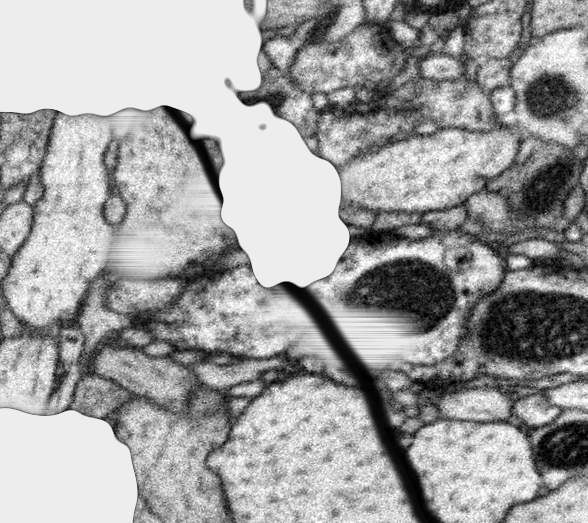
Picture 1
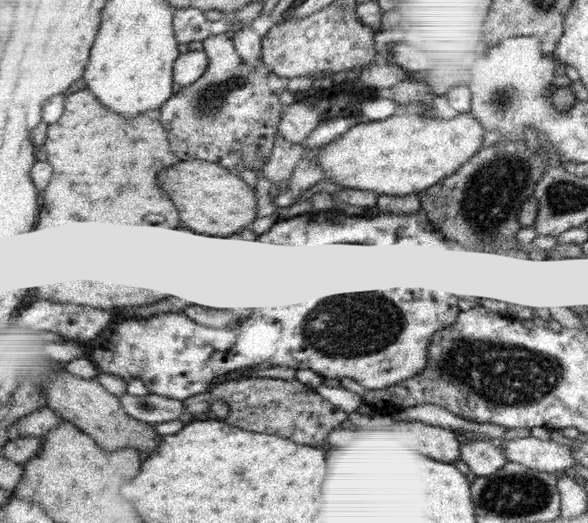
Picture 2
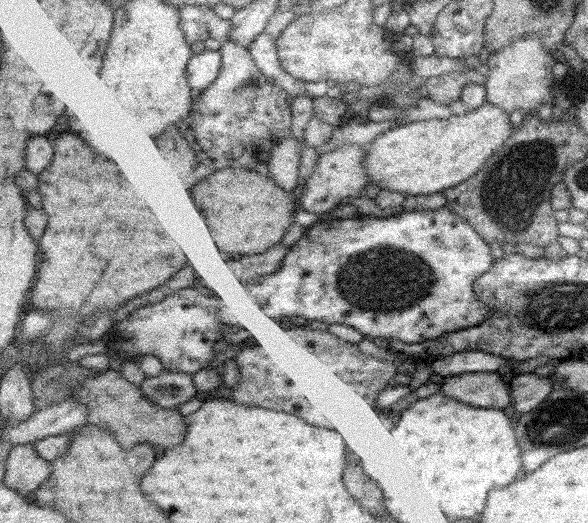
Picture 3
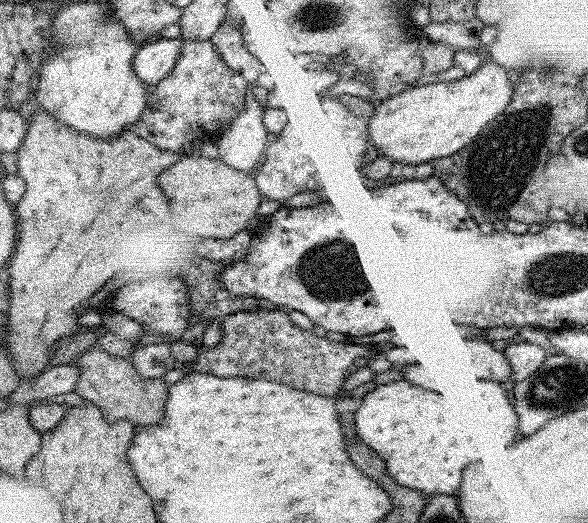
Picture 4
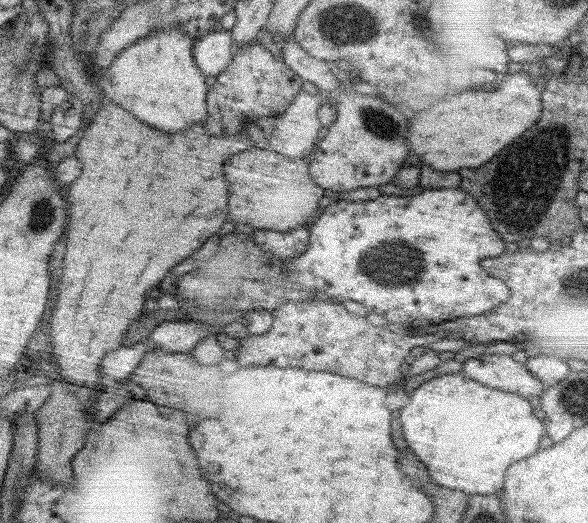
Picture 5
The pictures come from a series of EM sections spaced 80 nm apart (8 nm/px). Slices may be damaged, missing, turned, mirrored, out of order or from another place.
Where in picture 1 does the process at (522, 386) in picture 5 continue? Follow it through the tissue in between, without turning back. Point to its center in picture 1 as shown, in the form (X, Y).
(471, 403)

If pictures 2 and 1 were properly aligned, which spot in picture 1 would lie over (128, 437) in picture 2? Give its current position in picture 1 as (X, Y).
(214, 408)

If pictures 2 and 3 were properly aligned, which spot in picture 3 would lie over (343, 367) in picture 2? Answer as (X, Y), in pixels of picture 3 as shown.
(381, 324)

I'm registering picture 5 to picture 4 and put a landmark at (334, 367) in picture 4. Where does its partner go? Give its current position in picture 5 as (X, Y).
(389, 359)

